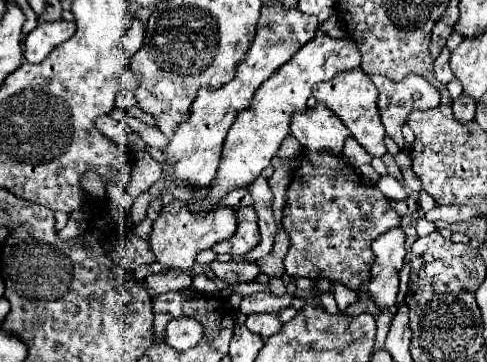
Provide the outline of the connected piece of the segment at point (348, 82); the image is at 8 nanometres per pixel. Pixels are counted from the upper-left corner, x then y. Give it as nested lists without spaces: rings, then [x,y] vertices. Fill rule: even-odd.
[[[362,69],[356,71],[342,71],[340,75],[334,75],[330,81],[322,81],[312,89],[312,95],[316,101],[324,103],[328,109],[332,109],[340,121],[352,131],[354,139],[372,155],[372,157],[382,157],[388,153],[384,145],[384,125],[380,123],[380,113],[378,113],[378,89],[376,85],[368,79],[368,75]]]

